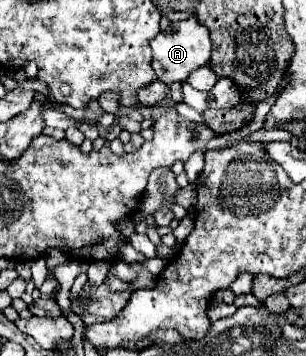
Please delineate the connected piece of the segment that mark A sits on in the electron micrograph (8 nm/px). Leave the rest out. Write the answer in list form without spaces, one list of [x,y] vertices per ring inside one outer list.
[[[189,16],[187,20],[181,22],[171,22],[167,30],[163,30],[157,38],[151,40],[151,50],[153,50],[153,70],[157,74],[157,80],[165,84],[183,82],[193,70],[207,66],[211,58],[209,30],[199,22],[197,16]]]

